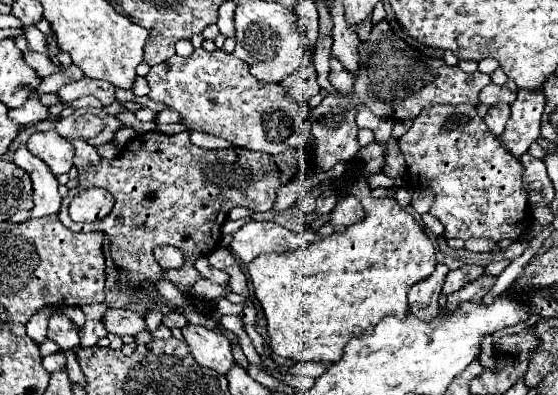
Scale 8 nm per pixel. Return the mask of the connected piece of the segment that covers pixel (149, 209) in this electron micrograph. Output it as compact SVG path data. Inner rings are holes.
M181 131L175 135L163 135L163 133L145 133L137 135L133 141L129 141L121 155L117 155L113 161L101 161L99 165L93 167L83 167L79 169L79 187L77 189L87 189L87 187L101 187L113 193L115 205L111 213L93 223L75 223L71 221L69 213L63 211L67 209L69 201L73 199L73 191L63 199L59 217L65 225L93 225L93 229L103 231L111 239L111 257L115 263L123 269L121 273L121 283L129 285L139 285L143 279L149 279L157 283L162 276L169 281L173 281L181 291L187 291L201 275L195 269L197 257L203 257L211 253L219 241L221 241L221 225L225 223L229 211L233 207L249 207L251 211L271 211L277 199L277 189L287 185L297 173L301 171L301 163L297 157L295 149L287 149L281 155L267 155L267 153L257 153L241 147L229 147L229 149L201 149L195 147L189 141L189 133ZM157 245L173 245L179 247L185 255L185 265L181 269L169 269L163 273L163 268L154 258L154 249Z

